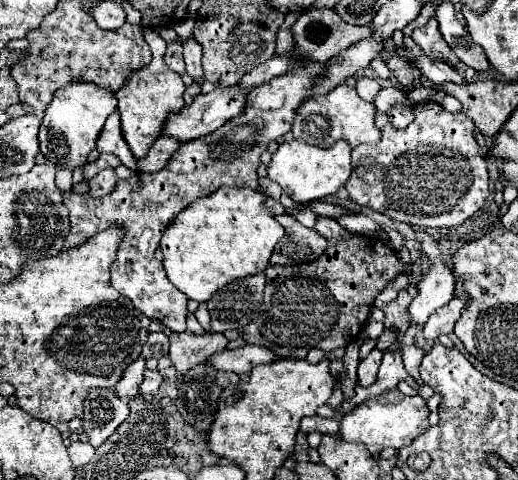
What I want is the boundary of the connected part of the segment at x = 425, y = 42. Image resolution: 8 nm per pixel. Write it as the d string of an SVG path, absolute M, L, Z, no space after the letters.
M429 18L429 22L423 28L415 28L411 38L425 52L425 56L429 56L433 60L443 60L443 62L447 62L451 66L459 66L461 64L461 60L449 50L447 42L439 34L435 18Z

